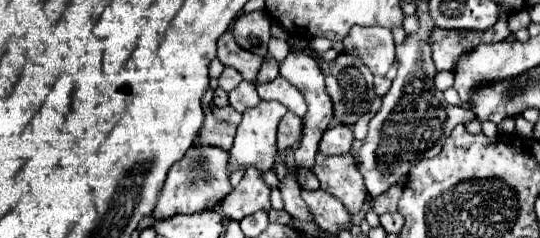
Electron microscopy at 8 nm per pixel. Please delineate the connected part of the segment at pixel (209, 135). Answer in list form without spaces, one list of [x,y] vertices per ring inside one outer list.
[[[207,90],[203,96],[203,110],[205,110],[205,124],[197,134],[195,146],[217,146],[229,150],[235,138],[237,126],[229,122],[221,122],[213,114],[213,90]]]

